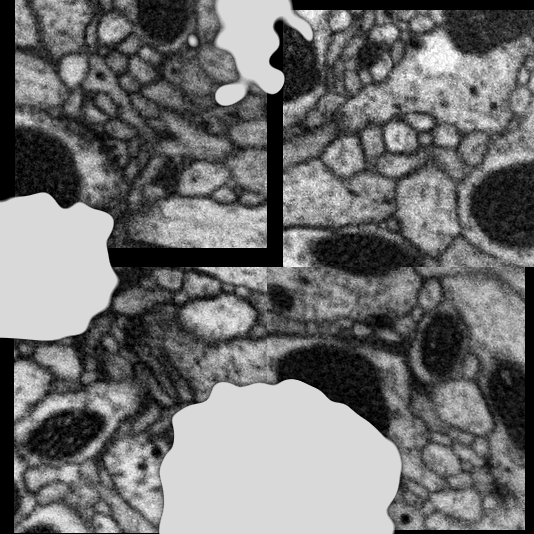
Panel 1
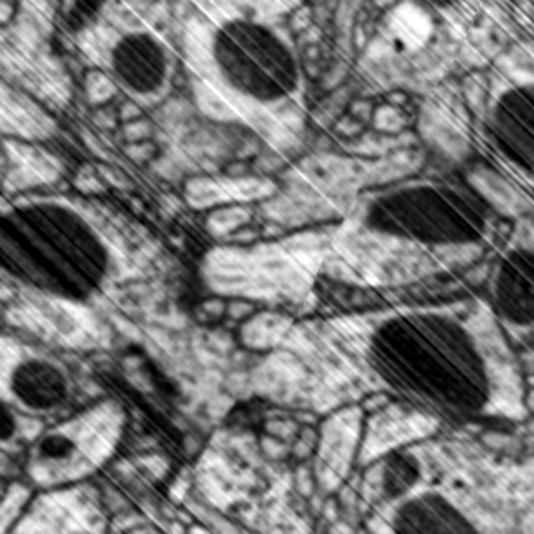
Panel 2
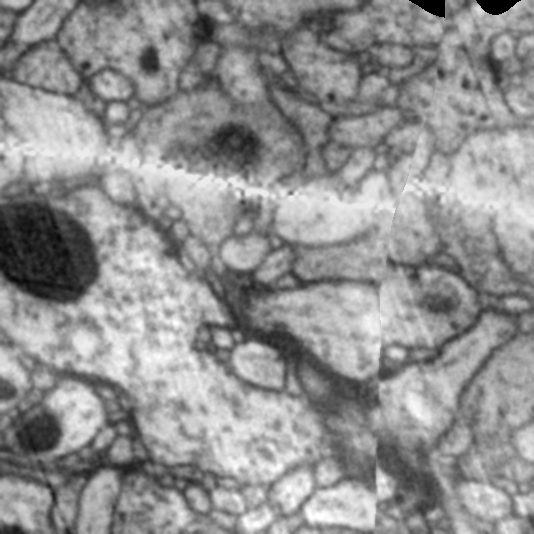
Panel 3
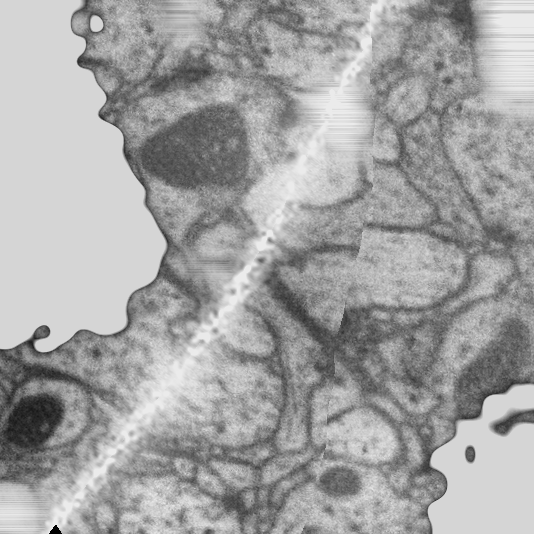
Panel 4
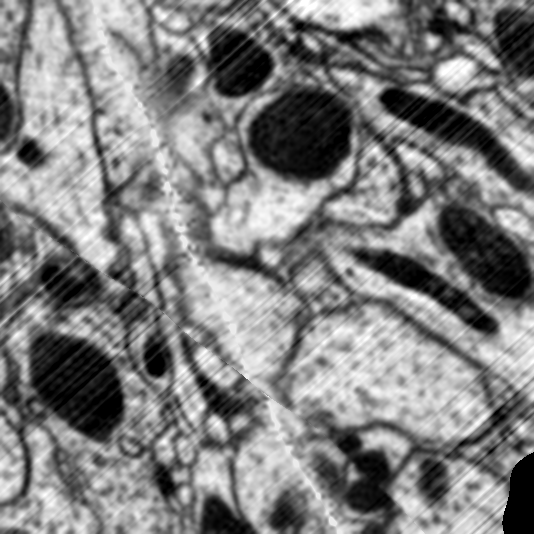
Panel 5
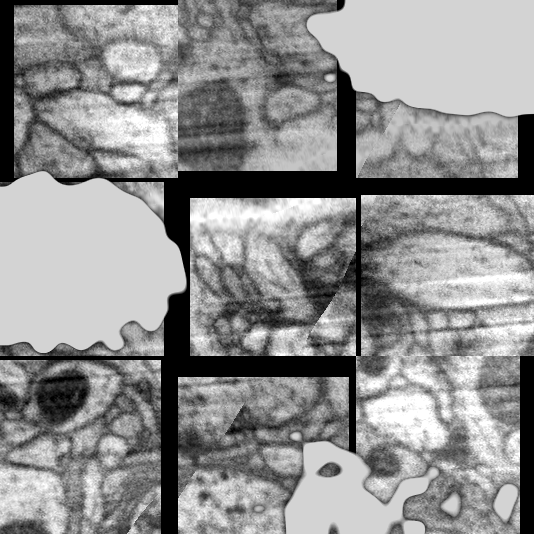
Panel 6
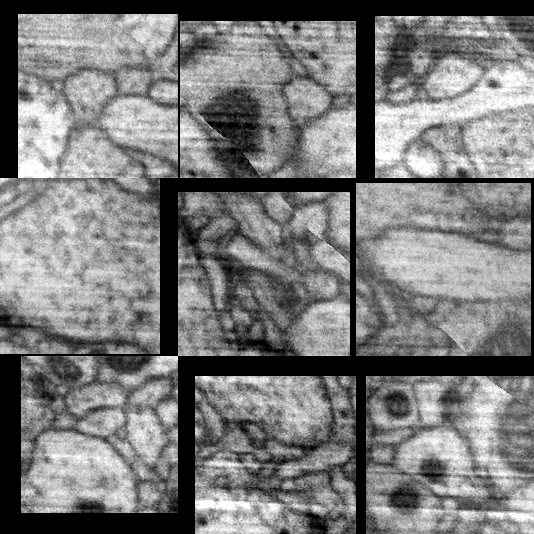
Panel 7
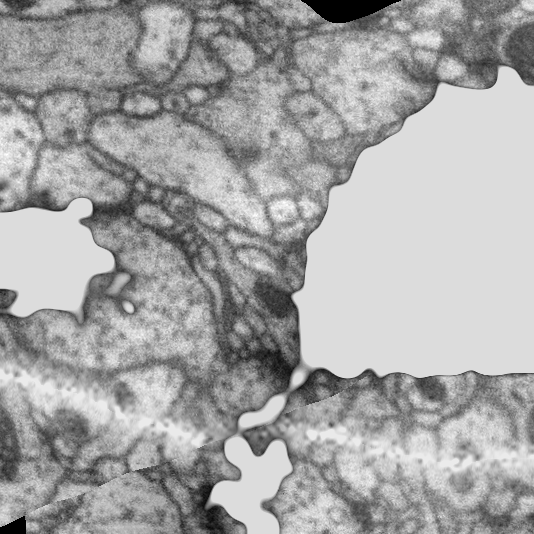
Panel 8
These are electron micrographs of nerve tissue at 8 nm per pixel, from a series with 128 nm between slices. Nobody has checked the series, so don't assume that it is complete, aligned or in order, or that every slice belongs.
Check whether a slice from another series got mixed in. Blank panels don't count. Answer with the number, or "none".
5

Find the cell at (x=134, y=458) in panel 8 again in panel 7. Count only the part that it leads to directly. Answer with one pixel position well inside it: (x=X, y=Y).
(x=147, y=436)

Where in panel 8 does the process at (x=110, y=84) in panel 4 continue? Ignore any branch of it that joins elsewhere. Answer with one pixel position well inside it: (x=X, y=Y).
(x=167, y=28)

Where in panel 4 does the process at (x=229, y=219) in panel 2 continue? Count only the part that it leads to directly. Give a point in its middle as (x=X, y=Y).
(x=218, y=243)

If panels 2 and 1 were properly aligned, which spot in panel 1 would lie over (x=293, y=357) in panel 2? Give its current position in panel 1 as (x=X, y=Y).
(x=230, y=366)

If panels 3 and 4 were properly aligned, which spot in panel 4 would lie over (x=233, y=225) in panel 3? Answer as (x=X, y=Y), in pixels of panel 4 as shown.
(x=192, y=218)

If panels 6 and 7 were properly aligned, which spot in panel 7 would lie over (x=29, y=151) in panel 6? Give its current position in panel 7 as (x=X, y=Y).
(x=69, y=156)

